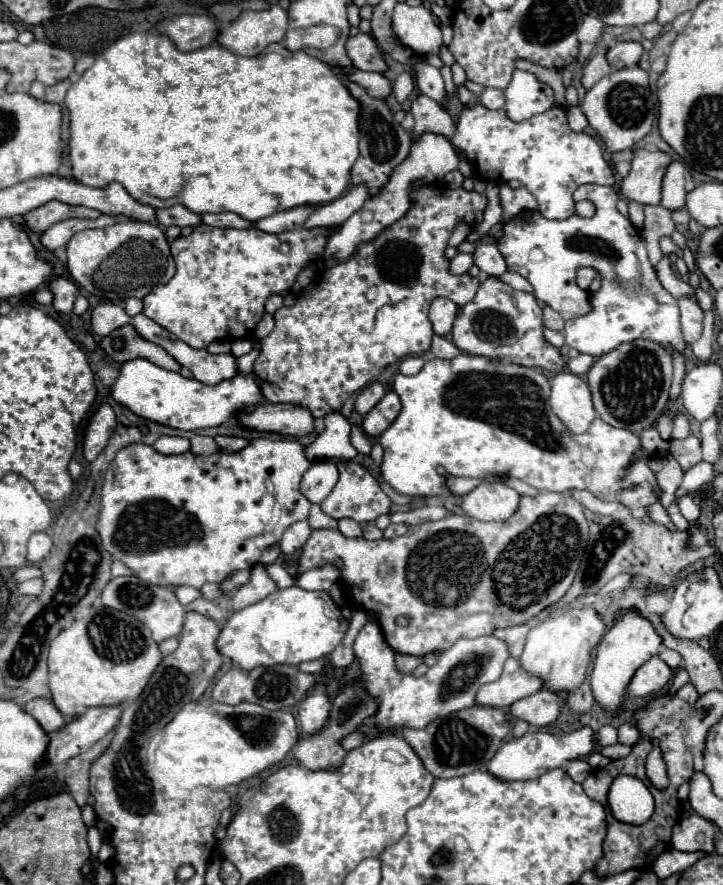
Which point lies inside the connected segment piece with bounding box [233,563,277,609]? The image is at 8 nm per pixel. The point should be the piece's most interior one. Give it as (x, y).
(260, 585)

